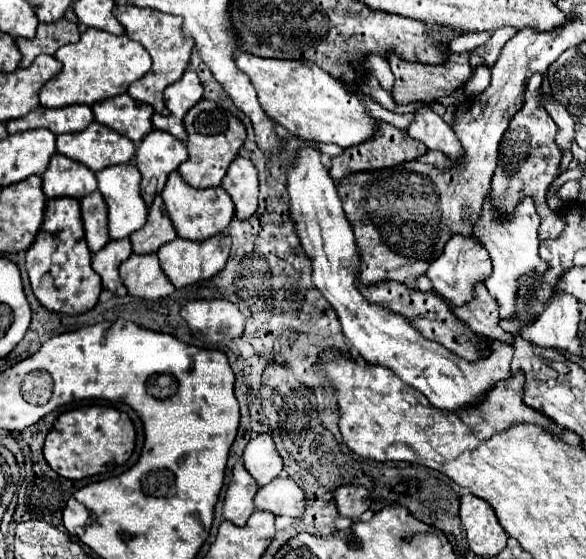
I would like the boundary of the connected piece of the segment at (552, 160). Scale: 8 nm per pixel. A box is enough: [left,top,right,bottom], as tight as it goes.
[487,76,565,240]

